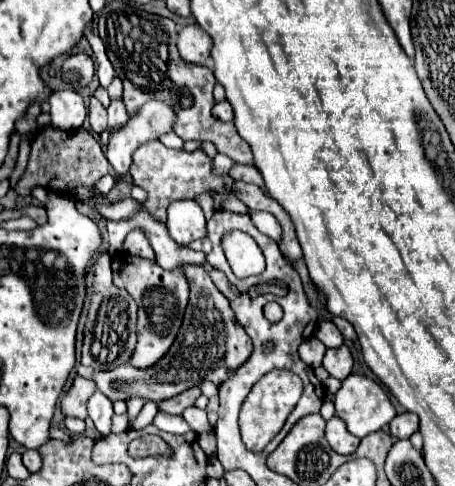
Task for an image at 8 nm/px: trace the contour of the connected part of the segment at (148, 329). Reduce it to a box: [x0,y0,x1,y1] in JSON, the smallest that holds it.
[114,253,188,367]

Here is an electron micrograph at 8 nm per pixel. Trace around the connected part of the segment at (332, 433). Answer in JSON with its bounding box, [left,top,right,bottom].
[326,417,360,455]

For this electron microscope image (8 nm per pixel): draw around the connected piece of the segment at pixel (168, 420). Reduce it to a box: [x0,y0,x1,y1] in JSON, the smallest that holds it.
[152,411,190,433]

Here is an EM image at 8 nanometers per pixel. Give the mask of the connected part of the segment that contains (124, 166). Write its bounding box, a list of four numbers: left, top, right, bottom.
[106,99,176,175]

